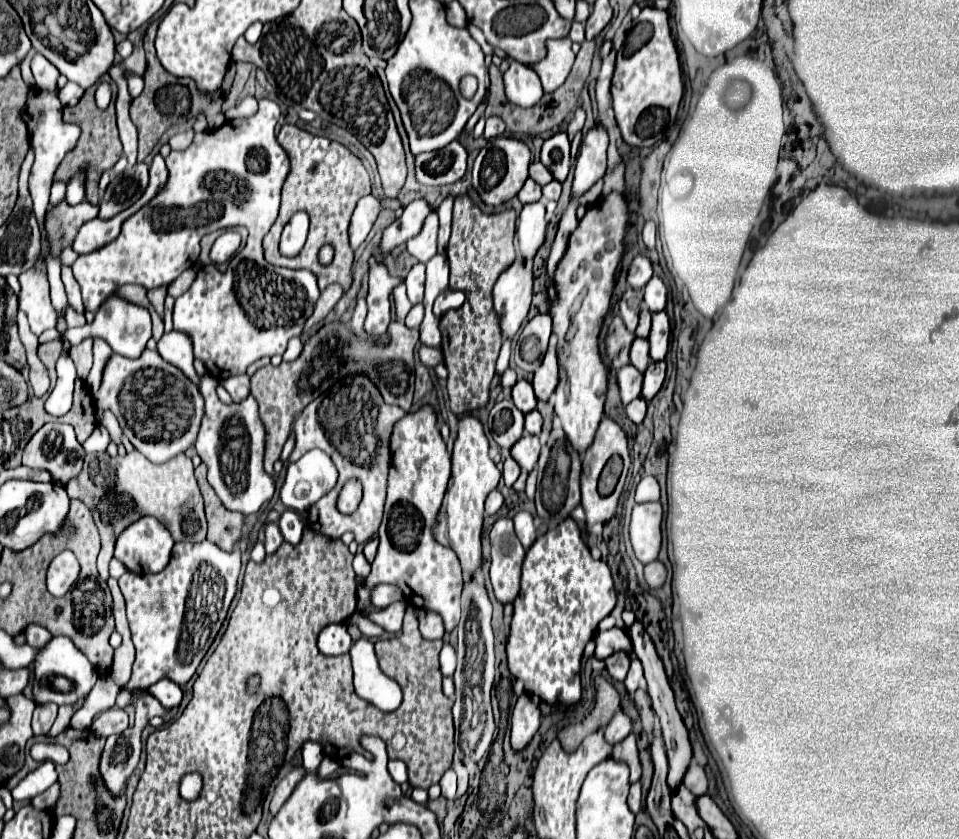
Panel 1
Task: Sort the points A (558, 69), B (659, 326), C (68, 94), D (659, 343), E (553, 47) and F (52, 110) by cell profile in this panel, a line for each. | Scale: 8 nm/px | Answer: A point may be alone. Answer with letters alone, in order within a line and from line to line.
A E
B D
C
F

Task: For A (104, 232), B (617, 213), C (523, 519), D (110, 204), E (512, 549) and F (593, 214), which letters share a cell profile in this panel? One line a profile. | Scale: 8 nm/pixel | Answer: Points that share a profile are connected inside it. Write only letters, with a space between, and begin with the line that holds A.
A
B F
C
D
E

